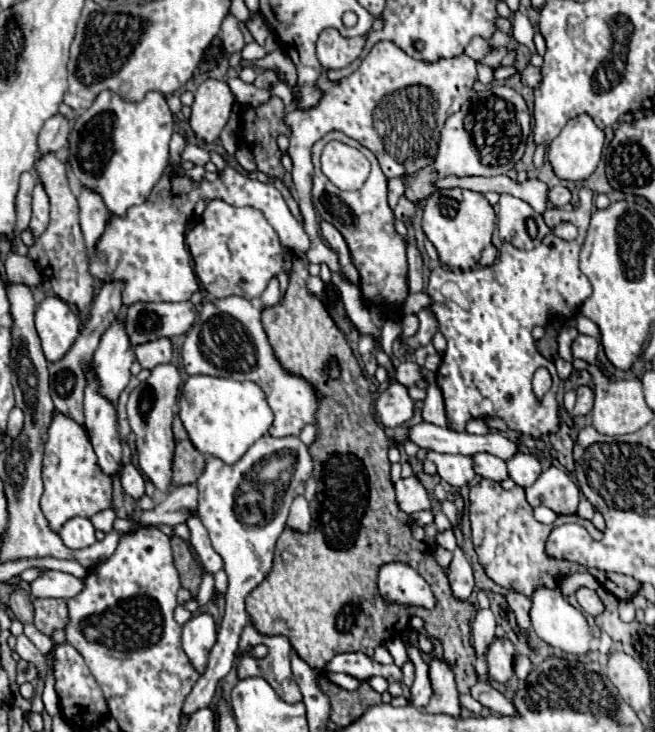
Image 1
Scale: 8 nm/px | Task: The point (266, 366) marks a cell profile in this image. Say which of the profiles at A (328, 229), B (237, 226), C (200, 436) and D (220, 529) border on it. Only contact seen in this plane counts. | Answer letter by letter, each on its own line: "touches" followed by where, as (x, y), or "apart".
A: apart
B: touches (236, 295)
C: touches (242, 380)
D: touches (281, 436)

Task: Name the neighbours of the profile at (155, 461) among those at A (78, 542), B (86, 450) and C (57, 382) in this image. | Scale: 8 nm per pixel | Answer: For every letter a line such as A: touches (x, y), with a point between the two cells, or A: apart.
A: apart
B: apart
C: apart

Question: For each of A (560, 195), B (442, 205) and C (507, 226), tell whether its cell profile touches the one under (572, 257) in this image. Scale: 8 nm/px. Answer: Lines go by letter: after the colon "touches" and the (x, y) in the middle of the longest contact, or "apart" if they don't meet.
A: touches (558, 207)
B: touches (456, 270)
C: touches (525, 249)

